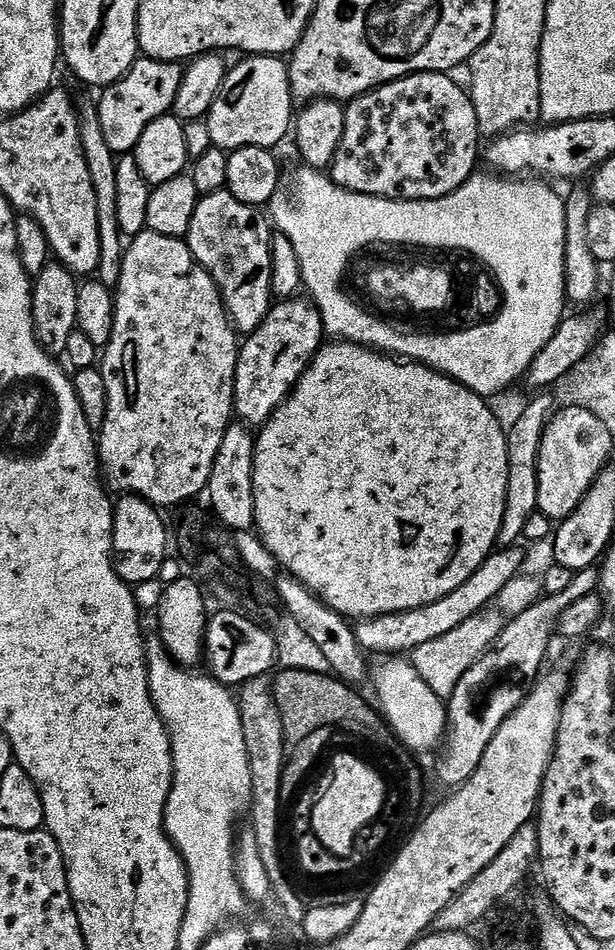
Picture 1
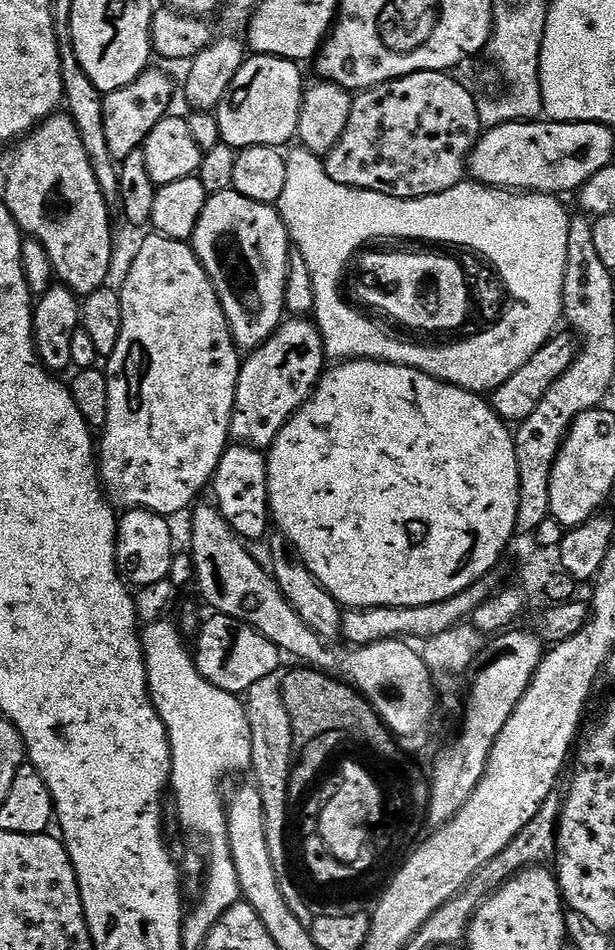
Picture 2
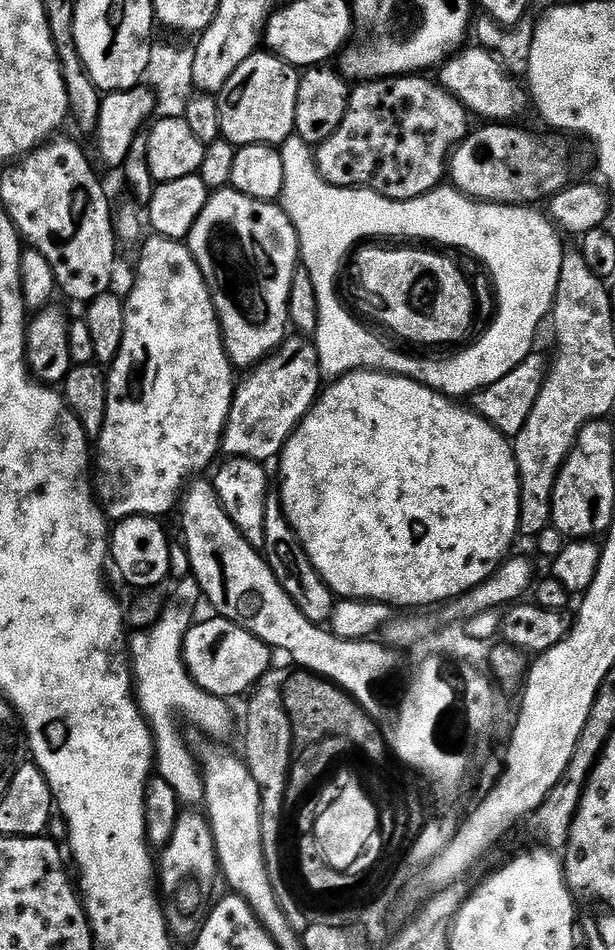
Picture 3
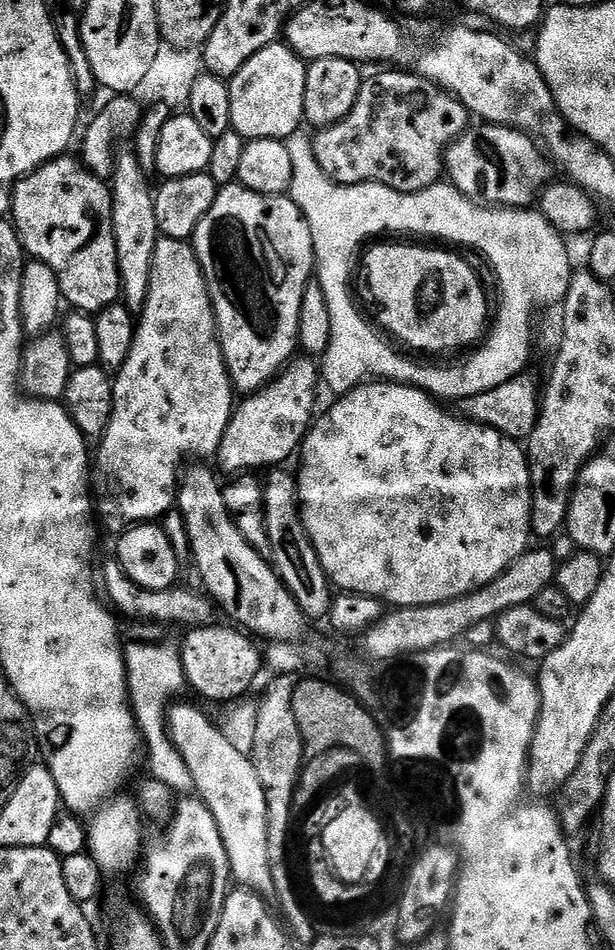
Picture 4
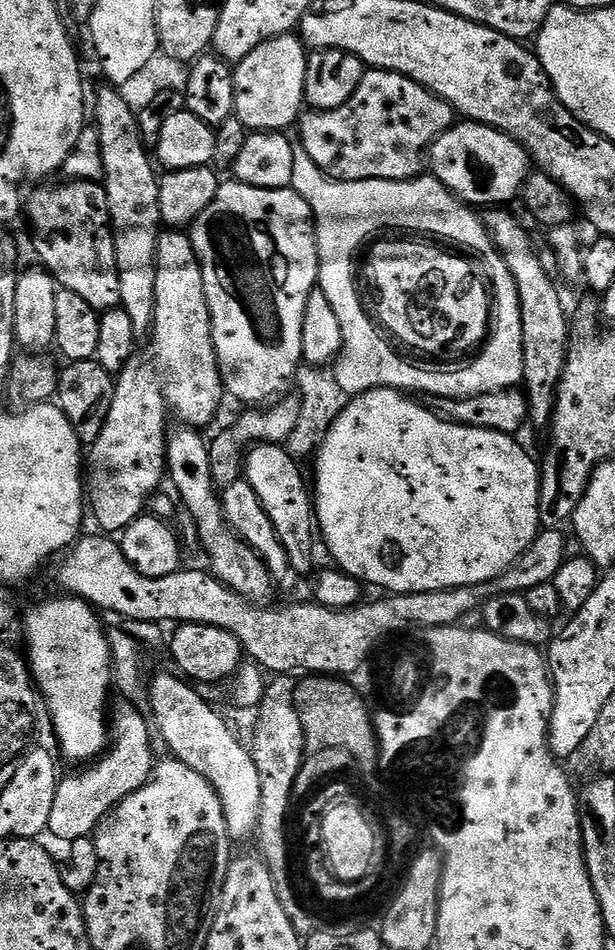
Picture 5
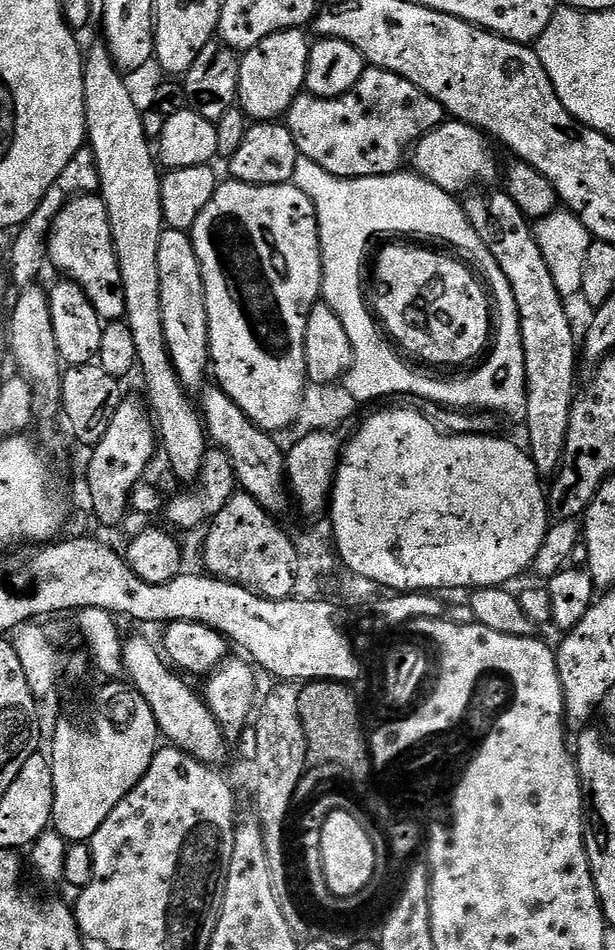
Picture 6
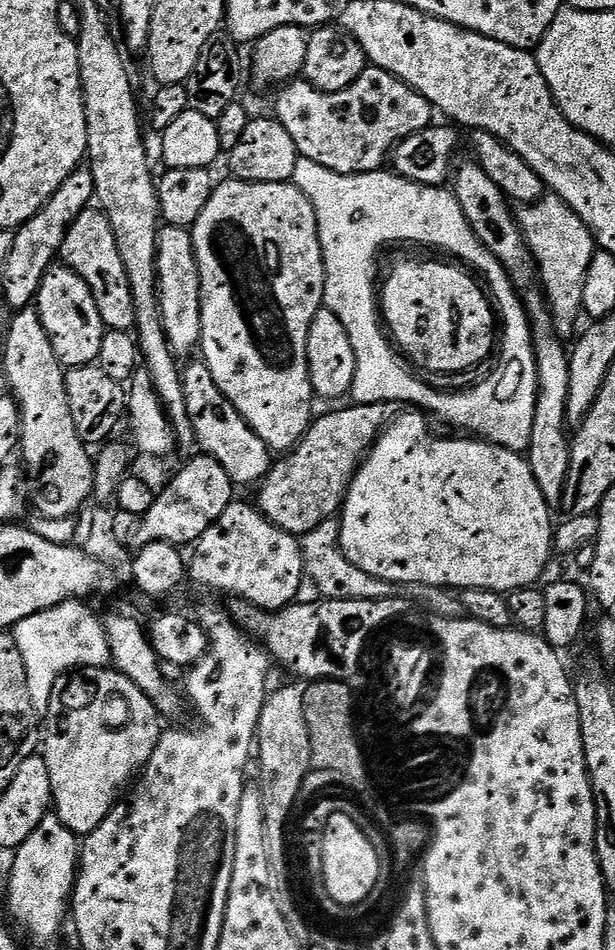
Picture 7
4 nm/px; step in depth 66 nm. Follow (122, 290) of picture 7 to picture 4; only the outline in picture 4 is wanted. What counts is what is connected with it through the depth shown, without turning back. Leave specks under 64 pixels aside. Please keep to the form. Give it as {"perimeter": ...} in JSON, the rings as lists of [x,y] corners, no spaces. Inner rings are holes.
{"perimeter":[[[65,154],[56,157],[48,164],[43,164],[36,172],[31,172],[29,176],[24,176],[18,181],[12,190],[12,210],[10,213],[11,223],[14,225],[17,234],[20,236],[20,244],[24,247],[25,253],[31,259],[41,260],[46,266],[50,266],[50,270],[54,270],[54,274],[60,283],[60,291],[63,299],[72,303],[73,309],[95,314],[101,312],[106,306],[117,303],[121,299],[120,290],[120,271],[118,270],[118,254],[116,253],[116,239],[114,238],[114,230],[112,229],[112,193],[109,185],[105,183],[101,177],[96,176],[93,172],[89,172],[79,159],[73,158],[71,155]]]}

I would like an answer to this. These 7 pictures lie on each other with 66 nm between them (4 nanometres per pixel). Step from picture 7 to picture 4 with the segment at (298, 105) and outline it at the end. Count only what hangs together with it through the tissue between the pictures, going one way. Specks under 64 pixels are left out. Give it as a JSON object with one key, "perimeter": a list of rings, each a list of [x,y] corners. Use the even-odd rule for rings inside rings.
{"perimeter":[[[415,74],[376,76],[360,88],[354,110],[337,124],[319,129],[311,141],[318,166],[337,184],[385,184],[395,192],[421,192],[431,188],[445,171],[444,157],[449,144],[469,127],[470,113],[455,96],[449,96],[437,84]]]}

